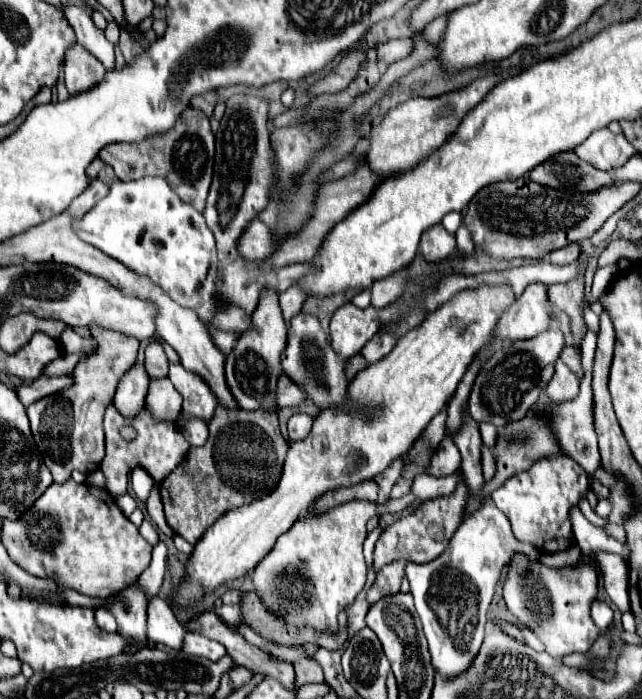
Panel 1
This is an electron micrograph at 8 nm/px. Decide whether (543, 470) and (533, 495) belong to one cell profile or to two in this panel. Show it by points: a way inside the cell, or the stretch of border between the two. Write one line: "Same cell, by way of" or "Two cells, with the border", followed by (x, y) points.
Same cell, by way of (543, 483)

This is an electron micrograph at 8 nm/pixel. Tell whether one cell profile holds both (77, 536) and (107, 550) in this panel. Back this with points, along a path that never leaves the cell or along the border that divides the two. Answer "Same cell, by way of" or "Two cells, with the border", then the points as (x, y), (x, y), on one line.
Same cell, by way of (98, 550)

